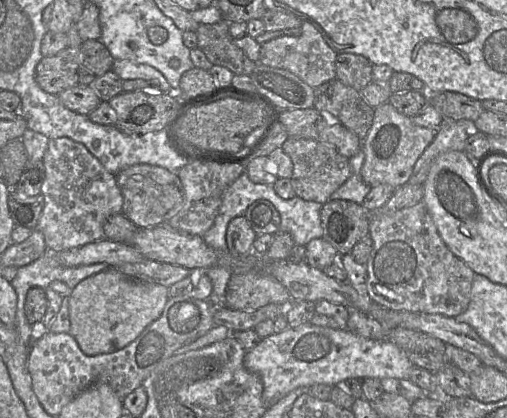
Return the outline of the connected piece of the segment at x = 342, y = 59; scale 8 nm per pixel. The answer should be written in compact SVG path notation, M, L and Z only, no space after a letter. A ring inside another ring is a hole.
M341 53L336 58L336 79L358 92L372 81L374 64L359 54Z

